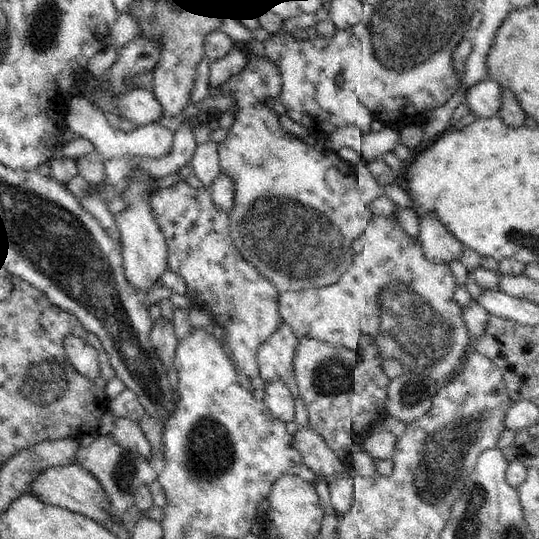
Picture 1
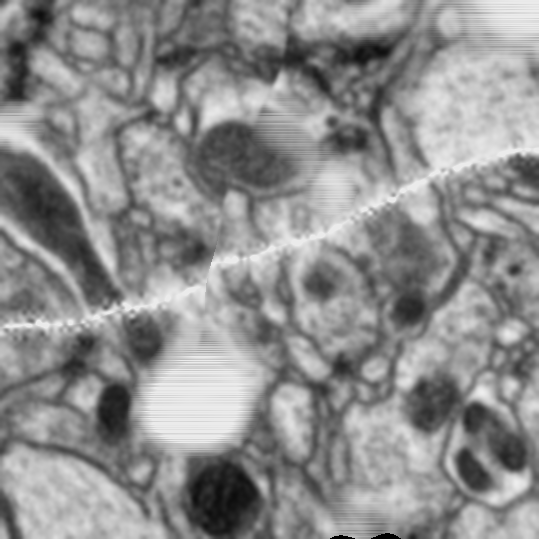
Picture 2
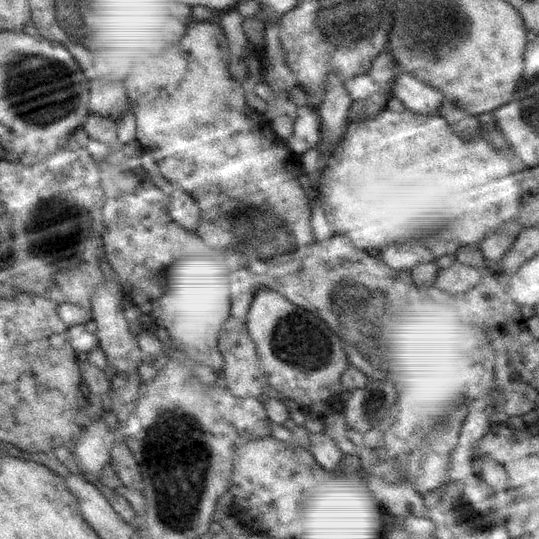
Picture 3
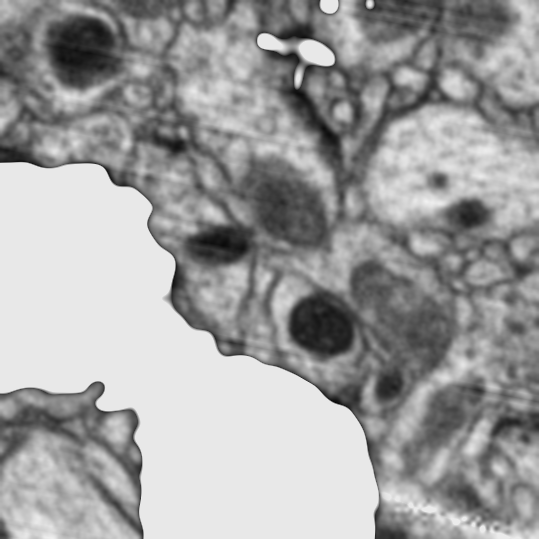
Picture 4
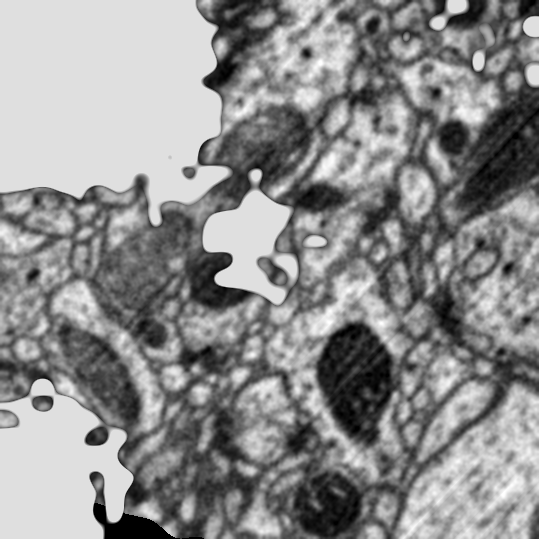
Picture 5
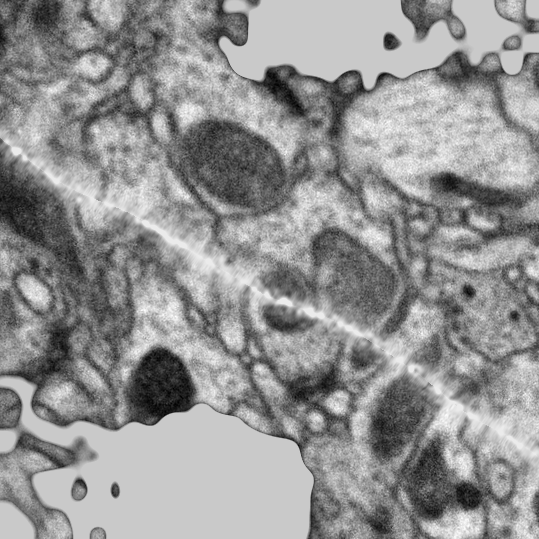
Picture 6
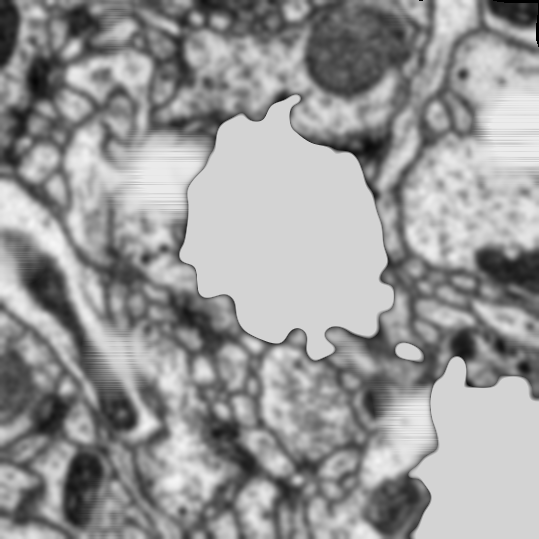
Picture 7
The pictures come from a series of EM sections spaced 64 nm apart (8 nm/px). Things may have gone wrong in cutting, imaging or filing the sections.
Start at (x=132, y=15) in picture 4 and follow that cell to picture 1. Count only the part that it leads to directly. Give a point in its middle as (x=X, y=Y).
(x=179, y=30)

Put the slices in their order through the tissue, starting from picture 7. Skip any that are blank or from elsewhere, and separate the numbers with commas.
7, 2, 1, 6, 5, 4, 3

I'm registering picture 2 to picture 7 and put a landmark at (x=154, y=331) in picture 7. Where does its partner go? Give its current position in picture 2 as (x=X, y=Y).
(x=165, y=266)

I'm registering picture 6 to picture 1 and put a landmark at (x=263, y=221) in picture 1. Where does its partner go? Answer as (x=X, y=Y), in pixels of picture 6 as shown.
(x=200, y=145)

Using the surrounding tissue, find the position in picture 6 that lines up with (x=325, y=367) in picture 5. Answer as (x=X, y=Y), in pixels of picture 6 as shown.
(x=189, y=393)

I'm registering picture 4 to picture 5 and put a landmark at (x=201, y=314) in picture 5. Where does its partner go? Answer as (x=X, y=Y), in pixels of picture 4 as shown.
(x=341, y=363)

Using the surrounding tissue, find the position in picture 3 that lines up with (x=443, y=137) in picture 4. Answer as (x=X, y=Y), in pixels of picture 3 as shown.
(x=407, y=146)

